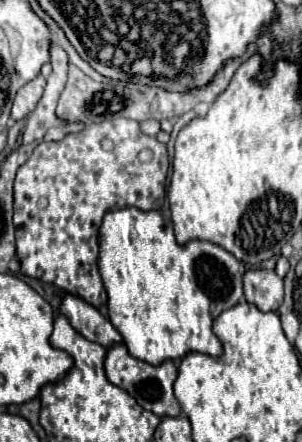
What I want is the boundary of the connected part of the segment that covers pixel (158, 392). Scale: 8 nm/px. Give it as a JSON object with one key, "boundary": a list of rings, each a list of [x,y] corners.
{"boundary":[[[114,343],[106,351],[104,371],[106,371],[110,383],[128,391],[128,395],[132,395],[136,399],[136,403],[140,403],[146,411],[152,411],[158,417],[176,417],[180,413],[180,403],[176,401],[176,397],[172,393],[172,385],[178,377],[178,369],[176,369],[174,361],[164,361],[160,365],[150,365],[150,363],[144,363],[144,361],[132,357],[128,353],[128,349],[124,347],[124,343]]]}

